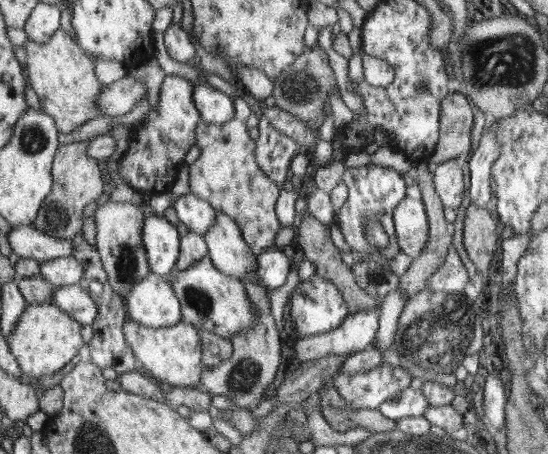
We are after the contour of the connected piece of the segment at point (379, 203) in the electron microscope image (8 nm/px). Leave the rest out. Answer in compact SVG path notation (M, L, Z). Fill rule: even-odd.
M366 164L348 171L345 176L345 183L348 185L348 198L338 211L338 227L342 231L347 245L351 247L354 254L366 255L375 253L379 255L381 261L389 261L401 253L397 236L393 226L393 209L405 197L405 181L399 175L399 172L393 171L393 168L383 167L376 164ZM372 215L384 226L388 234L387 249L381 249L374 246L366 236L364 226L366 217Z

